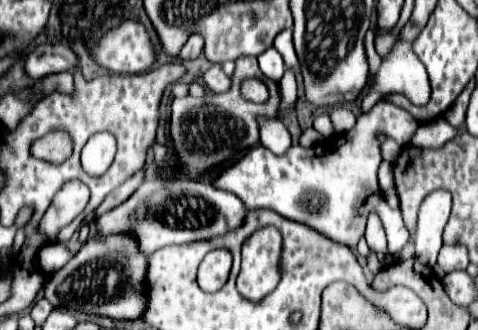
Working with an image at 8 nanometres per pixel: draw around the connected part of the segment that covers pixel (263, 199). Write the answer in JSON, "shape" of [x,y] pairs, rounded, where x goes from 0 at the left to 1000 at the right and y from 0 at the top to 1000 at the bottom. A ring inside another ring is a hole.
{"shape":[[[789,309],[772,345],[755,345],[747,358],[743,388],[672,424],[659,448],[638,455],[630,442],[609,442],[588,473],[575,473],[546,436],[525,448],[500,491],[467,515],[446,545],[446,564],[487,582],[517,630],[567,630],[588,655],[638,679],[680,721],[730,752],[747,752],[764,709],[768,661],[785,642],[805,685],[818,770],[831,770],[851,739],[856,697],[843,679],[837,636],[814,630],[801,606],[789,552],[789,515],[797,497],[789,400],[801,400],[831,430],[856,430],[872,388],[877,370],[856,339],[814,309]],[[655,594],[672,606],[672,624],[659,624]]]}

